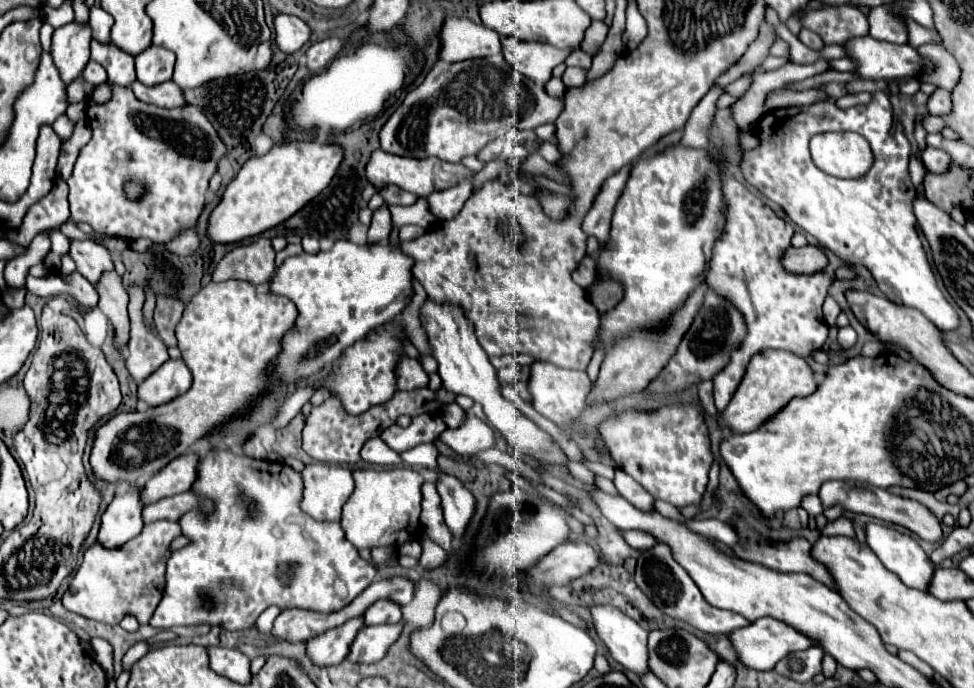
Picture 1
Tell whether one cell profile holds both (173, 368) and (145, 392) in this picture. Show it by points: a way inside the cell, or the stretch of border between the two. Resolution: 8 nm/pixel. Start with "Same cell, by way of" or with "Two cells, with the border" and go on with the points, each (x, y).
Same cell, by way of (157, 380)

